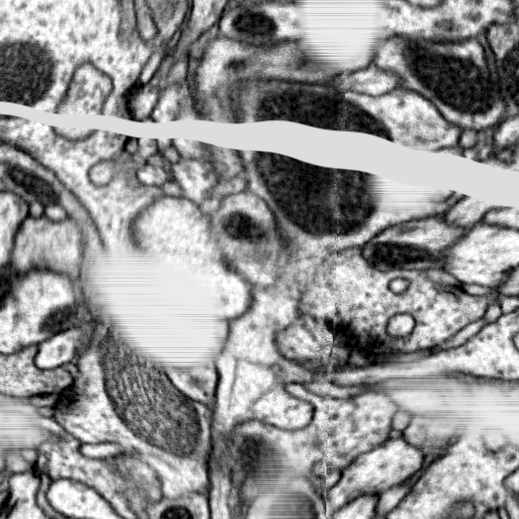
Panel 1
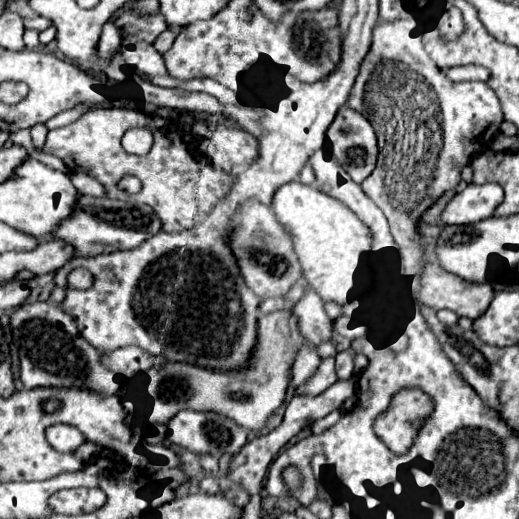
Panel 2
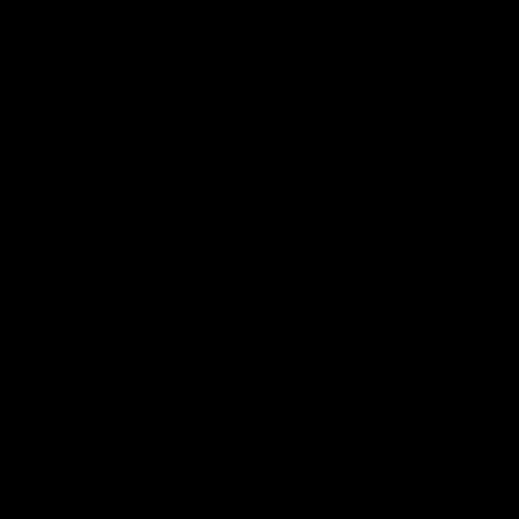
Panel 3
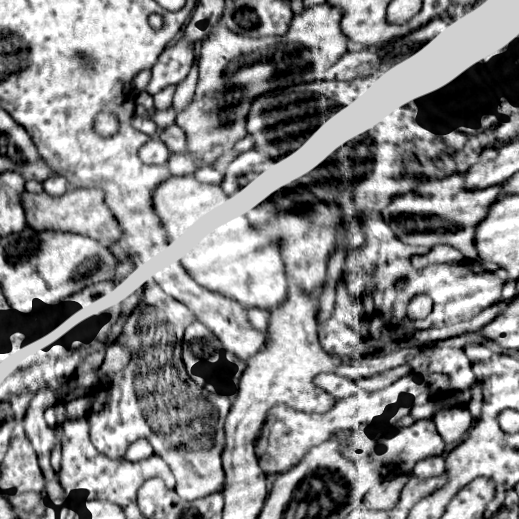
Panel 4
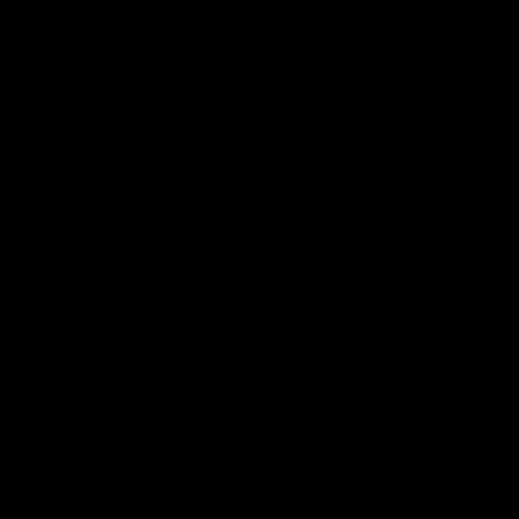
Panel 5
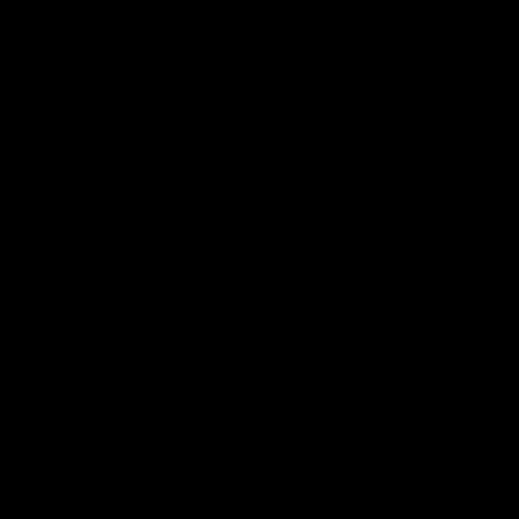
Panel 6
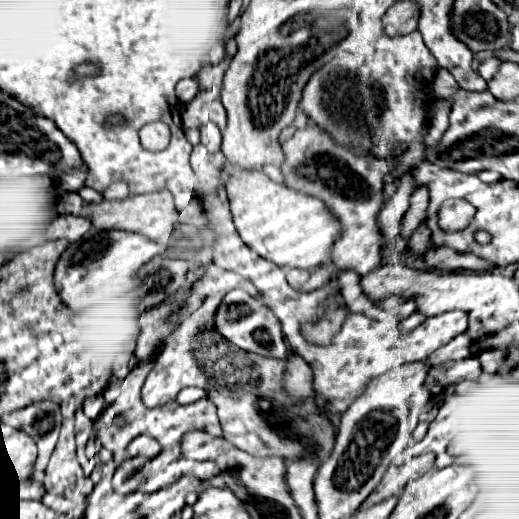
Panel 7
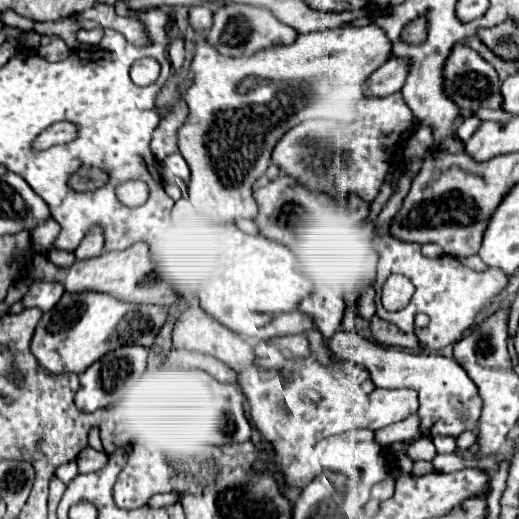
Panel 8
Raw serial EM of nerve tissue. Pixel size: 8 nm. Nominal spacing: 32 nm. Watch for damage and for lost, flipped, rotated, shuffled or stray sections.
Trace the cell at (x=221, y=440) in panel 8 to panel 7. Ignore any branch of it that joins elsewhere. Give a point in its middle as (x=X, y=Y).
(x=246, y=322)

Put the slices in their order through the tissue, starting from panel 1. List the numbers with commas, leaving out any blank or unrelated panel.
1, 2, 4, 7, 8

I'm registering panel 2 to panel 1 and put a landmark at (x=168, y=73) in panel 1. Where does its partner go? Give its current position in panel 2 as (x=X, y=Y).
(x=307, y=412)

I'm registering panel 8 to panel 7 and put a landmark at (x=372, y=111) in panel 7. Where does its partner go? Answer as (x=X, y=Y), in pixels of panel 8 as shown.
(x=340, y=169)

